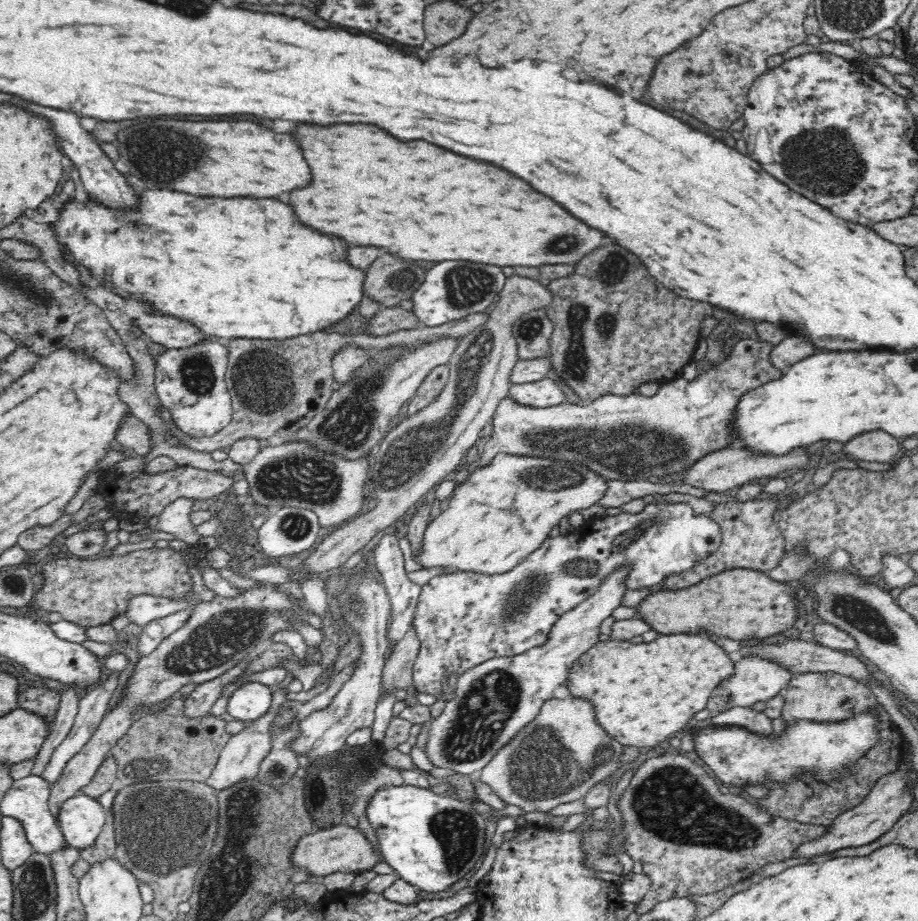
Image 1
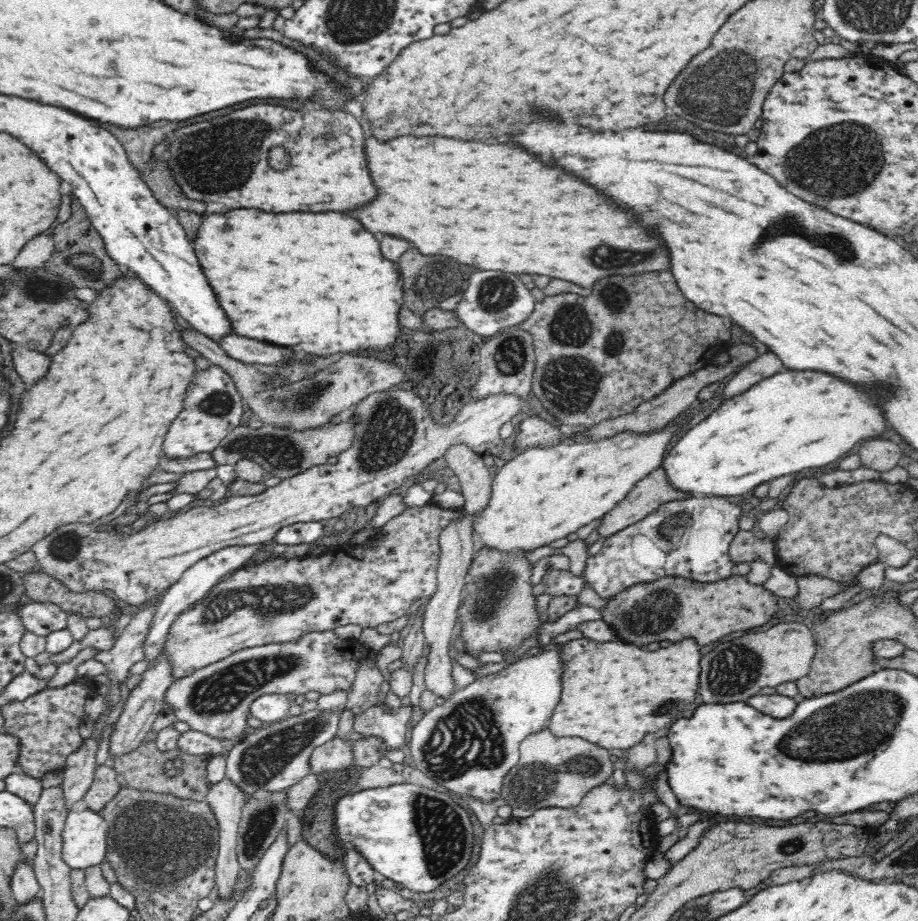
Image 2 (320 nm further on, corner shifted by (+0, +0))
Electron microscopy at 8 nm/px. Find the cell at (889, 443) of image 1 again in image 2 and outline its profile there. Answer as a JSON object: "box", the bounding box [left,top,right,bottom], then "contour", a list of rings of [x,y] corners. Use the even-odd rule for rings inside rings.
{"box":[858,440,900,472],"contour":[[[870,440],[858,448],[858,456],[863,466],[884,472],[892,470],[900,460],[900,448],[890,440]]]}

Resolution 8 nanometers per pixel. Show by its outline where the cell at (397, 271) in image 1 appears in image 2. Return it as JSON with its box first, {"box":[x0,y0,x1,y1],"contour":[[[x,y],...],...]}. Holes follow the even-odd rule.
{"box":[402,250,464,316],"contour":[[[408,250],[406,254],[402,254],[402,278],[404,278],[404,298],[406,298],[406,308],[415,312],[418,316],[438,306],[441,302],[450,298],[450,296],[464,292],[461,287],[463,286],[464,279],[462,278],[459,268],[452,268],[452,260],[448,256],[430,256],[426,258],[424,254],[418,254],[418,250]]]}

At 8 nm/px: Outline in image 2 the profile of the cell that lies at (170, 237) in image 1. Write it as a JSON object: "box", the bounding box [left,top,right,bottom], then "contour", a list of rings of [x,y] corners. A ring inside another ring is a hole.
{"box":[194,210,404,358],"contour":[[[230,210],[226,214],[212,214],[212,216],[200,215],[202,226],[198,230],[194,248],[200,258],[202,270],[210,282],[210,286],[216,292],[216,298],[220,306],[224,308],[226,316],[232,320],[233,332],[240,336],[264,341],[271,345],[287,347],[293,349],[296,354],[302,356],[314,356],[327,358],[337,353],[352,355],[356,350],[368,350],[384,352],[398,342],[400,334],[400,322],[398,322],[398,312],[404,304],[404,294],[402,294],[402,276],[398,274],[398,264],[382,258],[380,252],[380,242],[374,238],[374,234],[366,232],[366,228],[352,216],[340,214],[340,212],[324,212],[324,214],[302,214],[302,212],[288,212],[288,214],[270,214],[262,210]]]}

